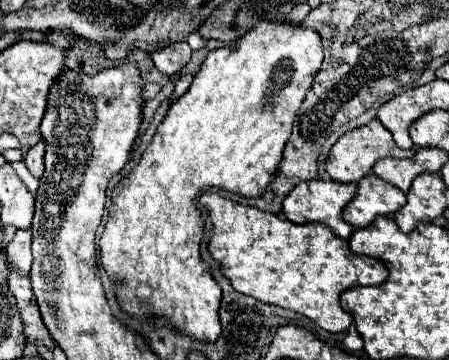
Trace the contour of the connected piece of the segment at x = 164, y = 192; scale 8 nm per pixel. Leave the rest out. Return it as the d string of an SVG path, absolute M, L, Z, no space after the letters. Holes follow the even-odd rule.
M263 20L235 40L229 50L217 48L209 52L201 70L195 74L191 88L171 104L135 172L127 174L113 190L113 204L99 240L99 250L101 266L115 282L115 298L123 312L133 318L152 318L155 324L171 326L197 342L215 342L219 338L221 288L199 256L203 218L195 208L197 198L205 188L221 188L247 198L257 198L267 190L279 160L283 158L283 148L291 136L297 110L321 68L321 60L321 36L315 30ZM142 289L149 293L145 301L142 300Z

